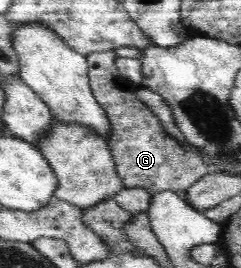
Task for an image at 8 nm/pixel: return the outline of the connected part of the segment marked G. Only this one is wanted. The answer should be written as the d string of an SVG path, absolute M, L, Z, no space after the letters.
M98 52L87 55L89 81L96 101L106 110L112 126L111 137L106 139L116 162L116 172L126 188L142 188L151 194L160 192L184 192L196 181L212 171L204 160L184 148L176 137L170 135L156 116L136 95L138 86L120 84L122 76L116 68L117 55Z

